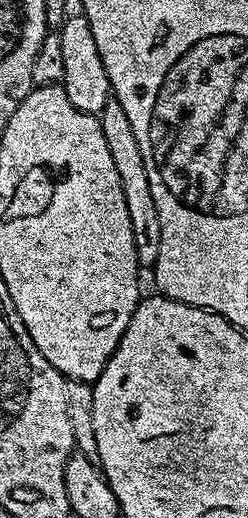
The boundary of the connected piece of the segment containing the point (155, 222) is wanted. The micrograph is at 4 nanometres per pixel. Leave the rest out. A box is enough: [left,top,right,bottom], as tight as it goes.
[97,100,160,268]

